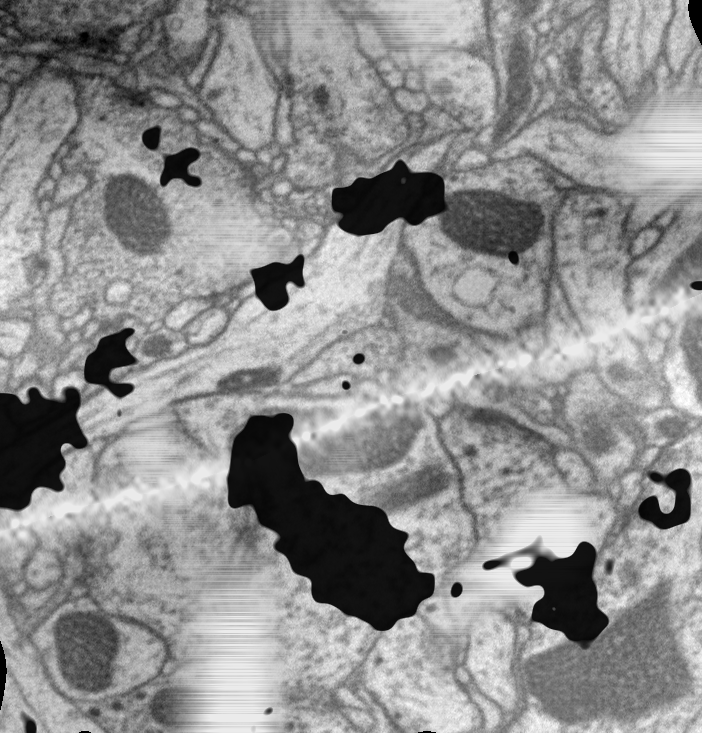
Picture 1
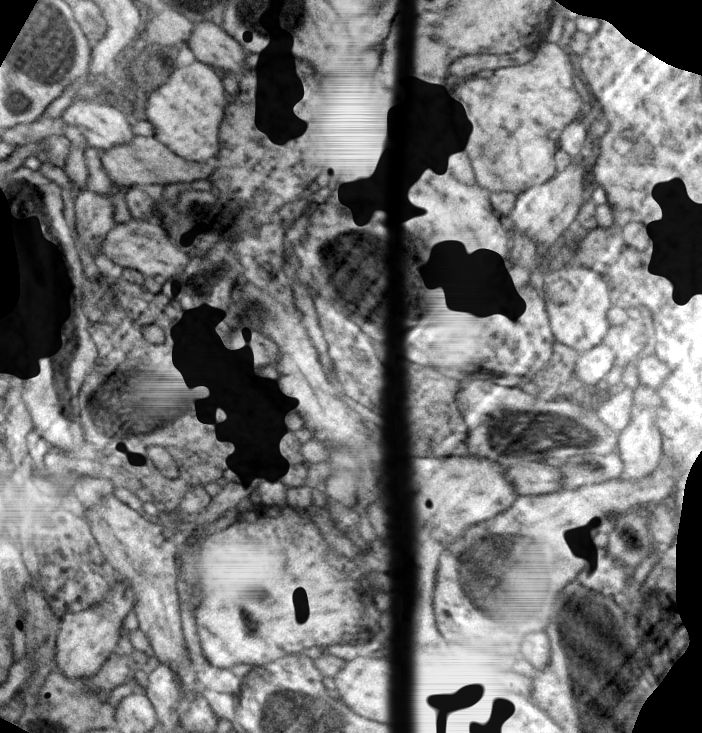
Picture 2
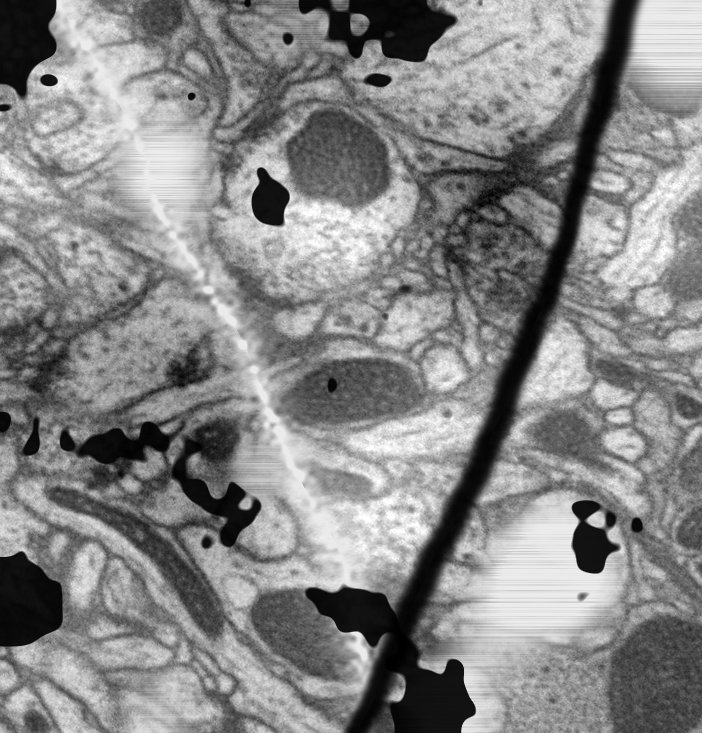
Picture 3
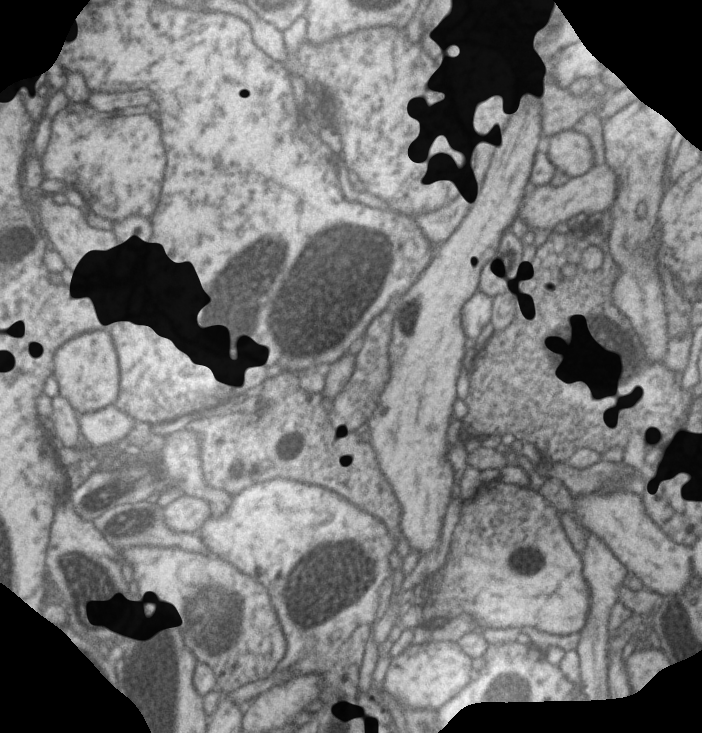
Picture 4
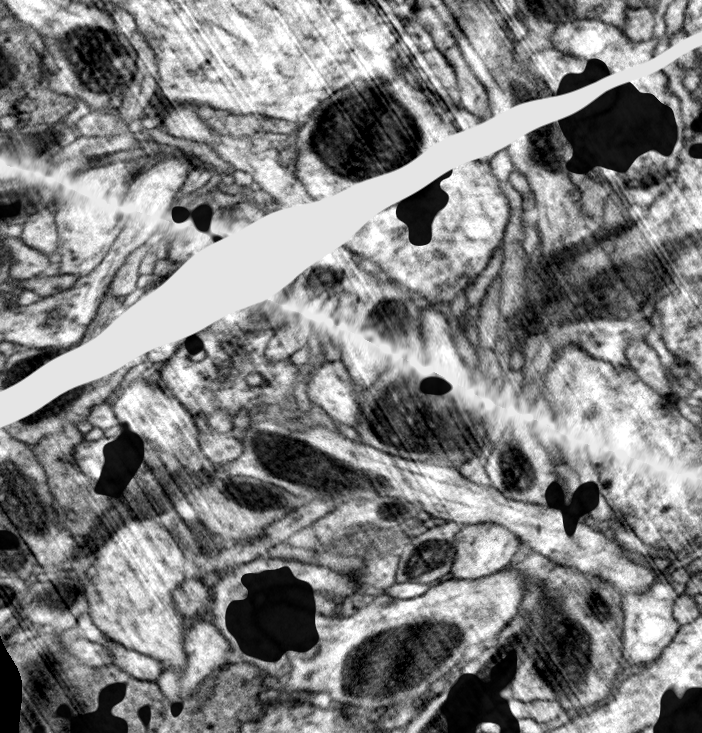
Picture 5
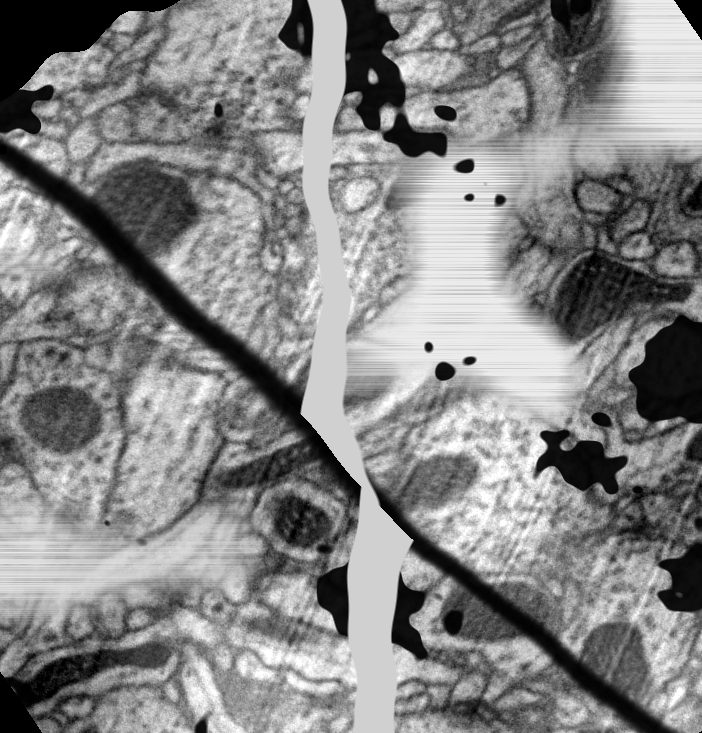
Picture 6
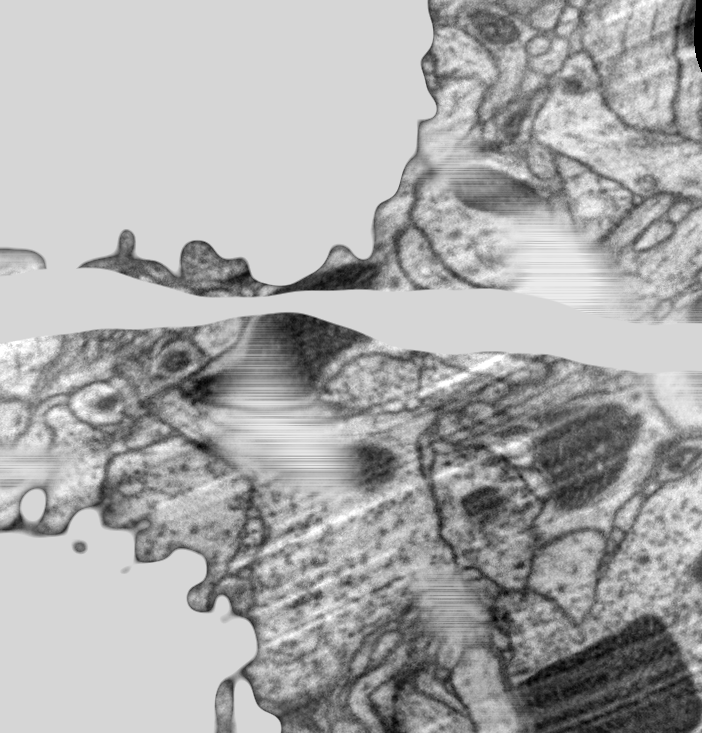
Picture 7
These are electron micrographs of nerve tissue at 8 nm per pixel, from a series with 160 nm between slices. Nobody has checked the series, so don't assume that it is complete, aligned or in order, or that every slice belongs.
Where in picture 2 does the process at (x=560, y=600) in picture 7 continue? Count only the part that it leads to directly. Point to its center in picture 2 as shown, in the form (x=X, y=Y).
(x=581, y=324)

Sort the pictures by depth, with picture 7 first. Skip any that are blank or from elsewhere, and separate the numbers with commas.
7, 1, 4, 2, 6, 3, 5

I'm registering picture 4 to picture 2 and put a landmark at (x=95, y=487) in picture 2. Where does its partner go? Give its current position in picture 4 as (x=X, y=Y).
(x=637, y=428)

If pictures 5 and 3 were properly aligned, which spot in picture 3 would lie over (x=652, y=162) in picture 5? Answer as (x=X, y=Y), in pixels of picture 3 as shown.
(x=49, y=144)

